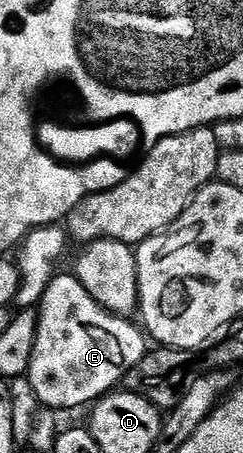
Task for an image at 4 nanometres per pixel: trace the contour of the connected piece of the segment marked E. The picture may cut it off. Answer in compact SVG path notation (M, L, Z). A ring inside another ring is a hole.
M56 275L52 277L50 284L47 285L47 289L43 292L43 300L37 310L39 315L39 328L36 331L35 350L32 353L31 365L28 367L25 376L32 383L34 400L36 402L40 401L43 405L48 405L51 409L79 409L82 405L87 404L87 406L90 406L92 403L98 401L100 397L105 397L108 393L112 392L112 390L118 386L115 384L117 384L118 381L120 384L120 382L126 378L127 373L137 368L149 352L149 341L145 336L144 330L140 328L138 324L135 326L133 323L134 320L119 317L117 314L110 313L109 310L100 307L98 303L91 300L89 291L85 291L83 284L81 284L81 282L79 282L79 280L73 275L67 275L67 277Z

